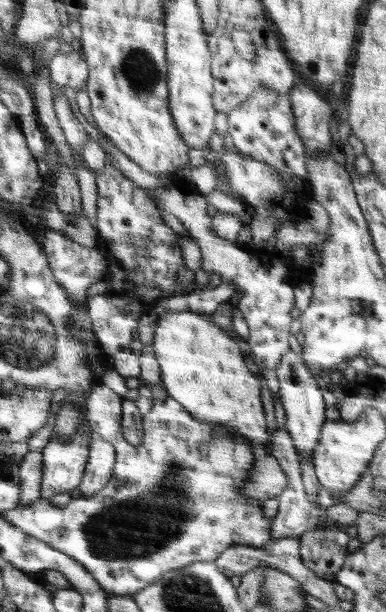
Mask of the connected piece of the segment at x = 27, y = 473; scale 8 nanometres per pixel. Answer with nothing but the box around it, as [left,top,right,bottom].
[18,449,43,507]

